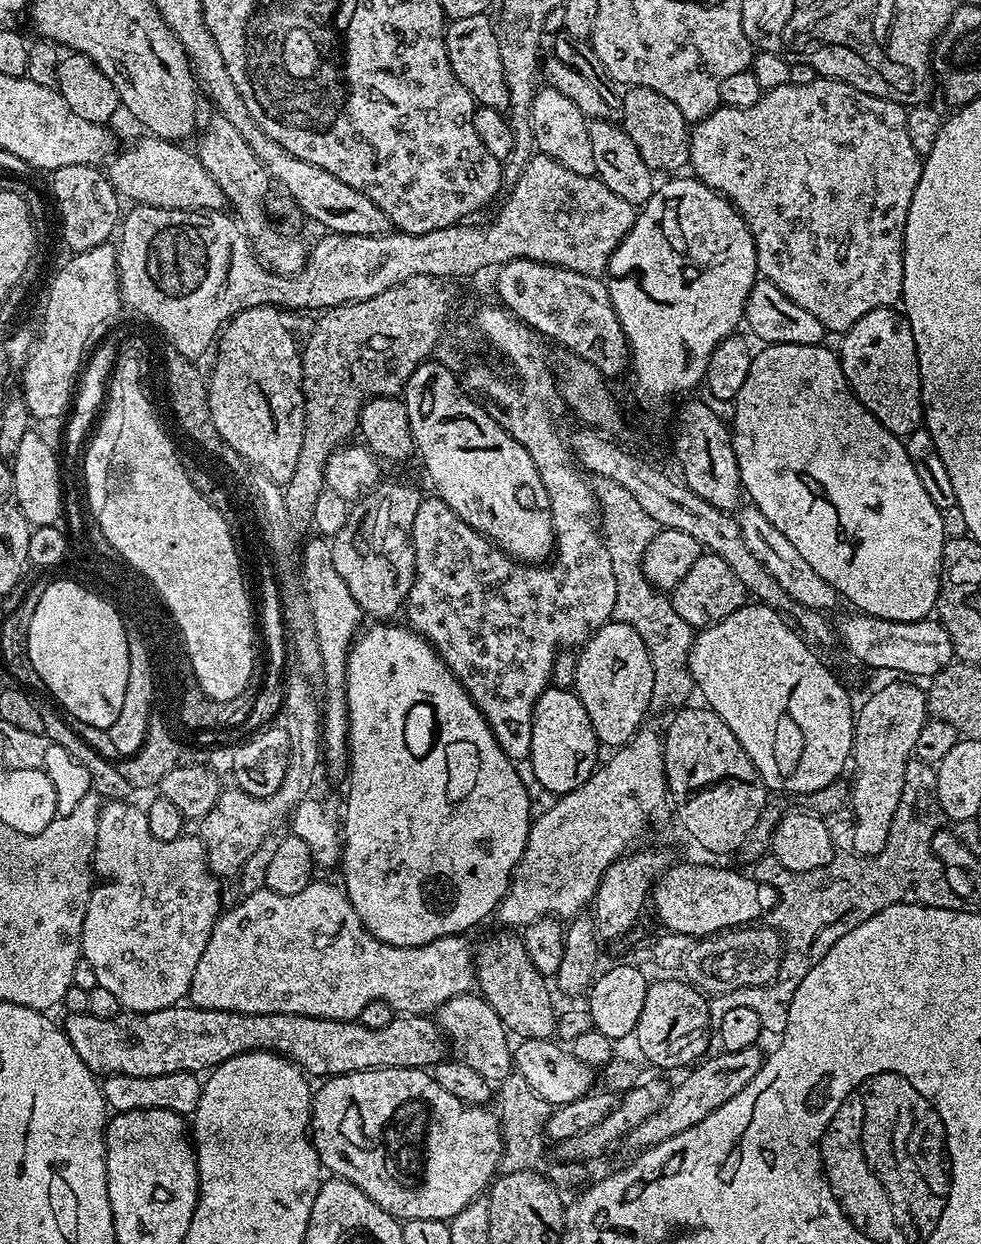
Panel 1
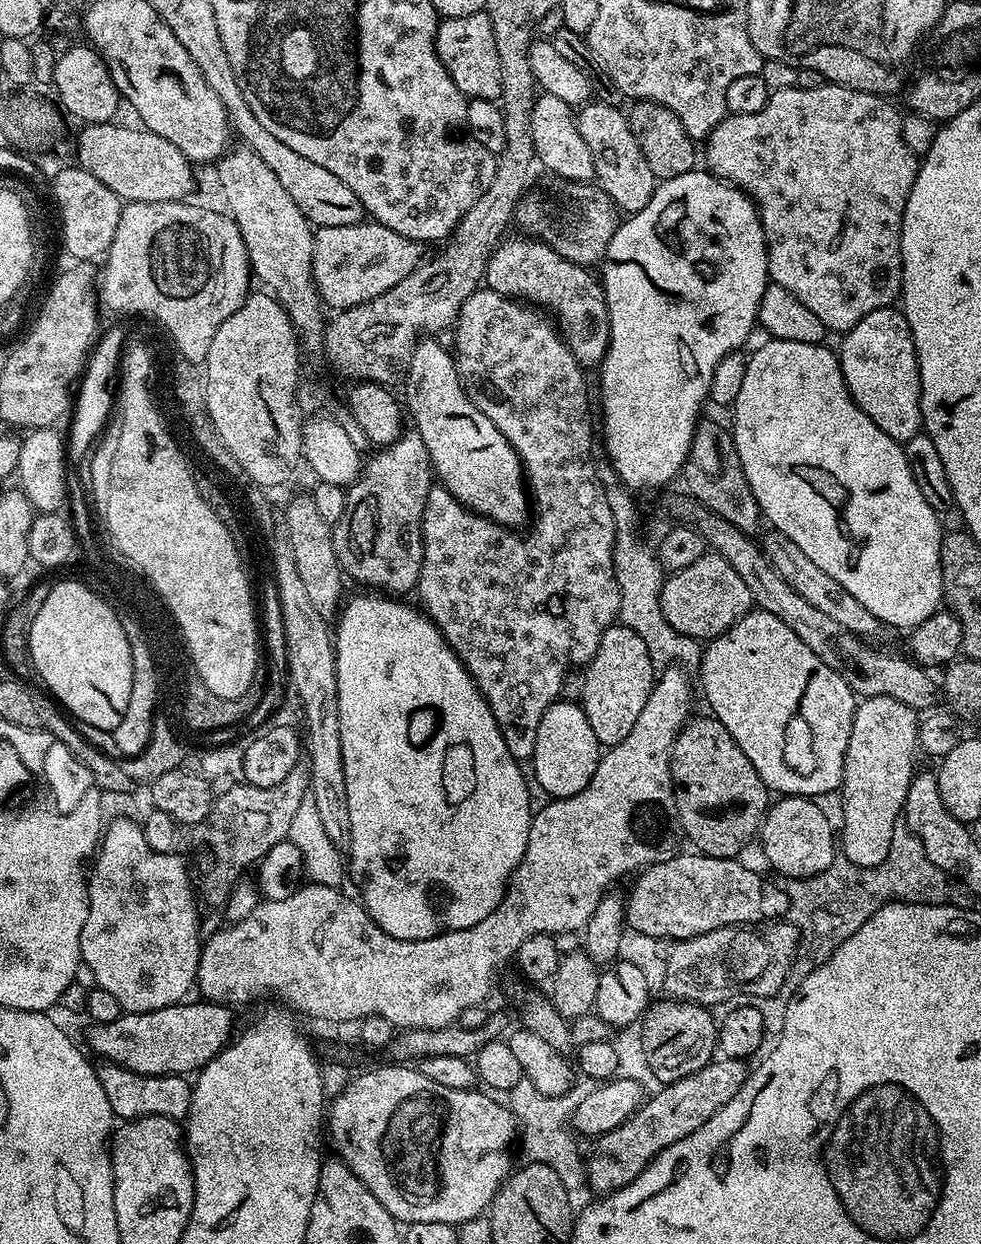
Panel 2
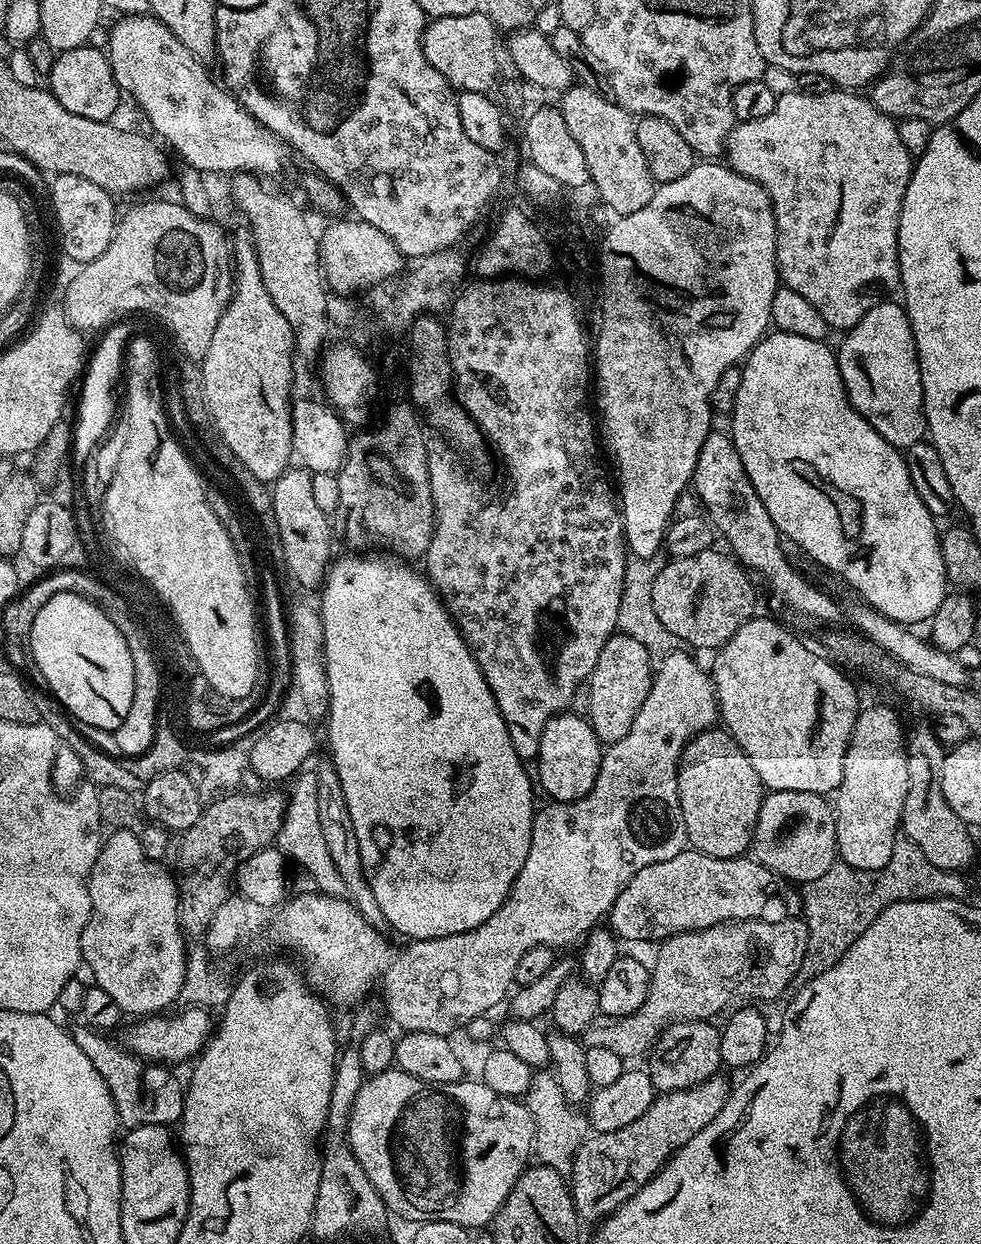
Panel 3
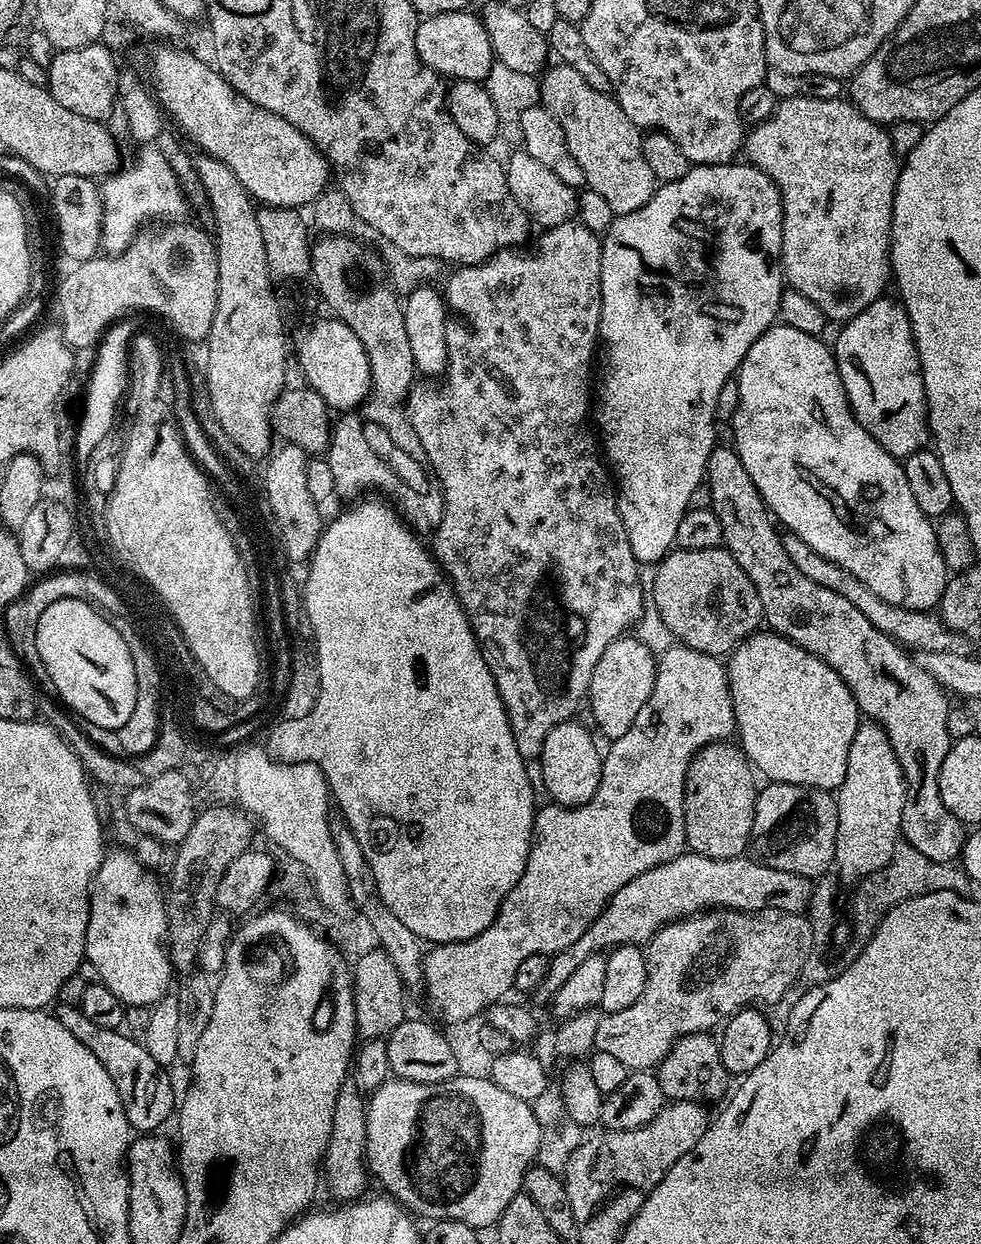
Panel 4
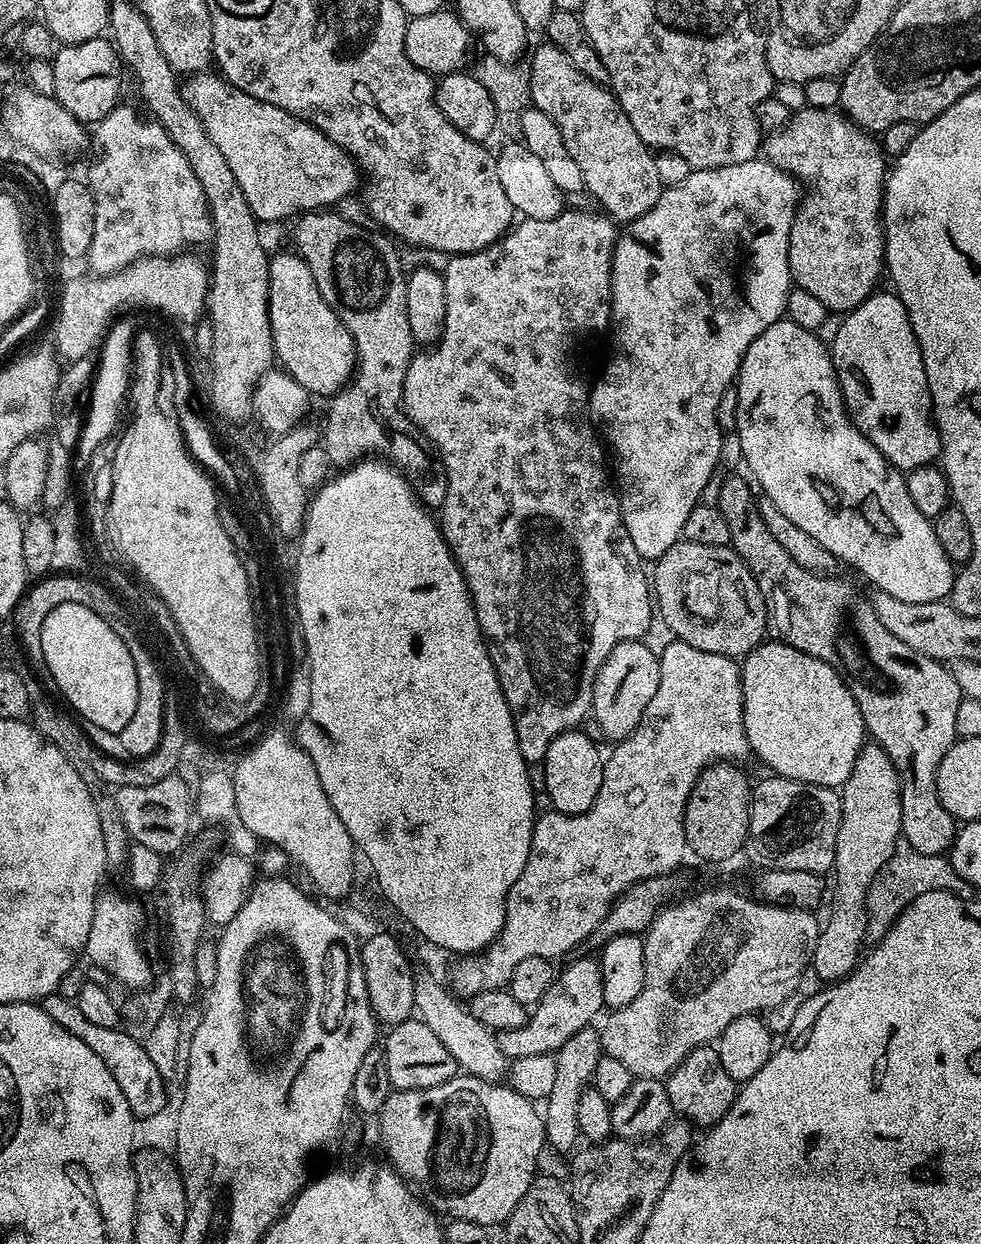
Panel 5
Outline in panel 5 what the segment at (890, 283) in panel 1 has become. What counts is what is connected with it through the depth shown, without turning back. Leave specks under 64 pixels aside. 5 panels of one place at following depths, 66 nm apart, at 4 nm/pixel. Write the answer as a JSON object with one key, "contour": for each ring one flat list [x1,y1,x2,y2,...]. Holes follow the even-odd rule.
{"contour":[[805,107,800,111,793,111,785,125,776,132,767,133,766,139,762,144,763,159,769,160,775,168,781,168,784,172,789,172,791,176,796,177,801,185,806,189,796,210,796,217,790,226,788,235,788,258,786,261,787,271,796,281,795,287,814,294,822,306,826,306,829,313,847,314,863,302,865,298,872,295,877,287,876,279,882,276,882,269,885,267,884,262,884,222,882,219,882,209,884,207,884,182,886,179,886,157,883,148,880,147,879,139,871,132,865,132,863,128,857,126,852,120,844,115,843,111,836,108,818,109]]}

